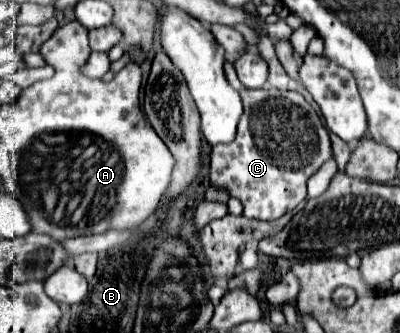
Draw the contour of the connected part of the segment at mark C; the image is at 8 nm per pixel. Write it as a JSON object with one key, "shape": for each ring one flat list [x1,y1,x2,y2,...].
{"shape":[[244,89,244,113,232,143,214,145,210,161,212,185,224,187,244,205,248,219,274,221,306,199,306,181,332,157,330,137,318,113,294,91]]}

